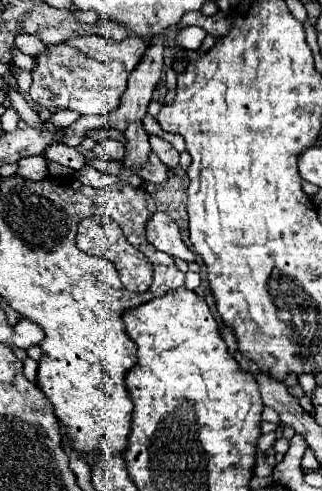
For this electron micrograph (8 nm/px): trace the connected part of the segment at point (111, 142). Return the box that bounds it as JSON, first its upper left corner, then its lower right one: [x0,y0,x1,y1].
[93,137,125,161]

